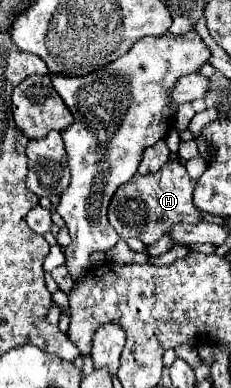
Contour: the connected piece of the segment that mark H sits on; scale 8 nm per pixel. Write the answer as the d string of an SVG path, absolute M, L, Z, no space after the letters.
M169 160L159 172L147 176L135 174L131 182L125 182L115 192L109 206L109 224L117 230L121 240L139 238L145 244L153 244L163 234L167 234L171 226L175 226L177 222L185 222L185 224L201 222L199 212L193 204L195 186L197 186L195 180L187 174L185 166L177 160Z

